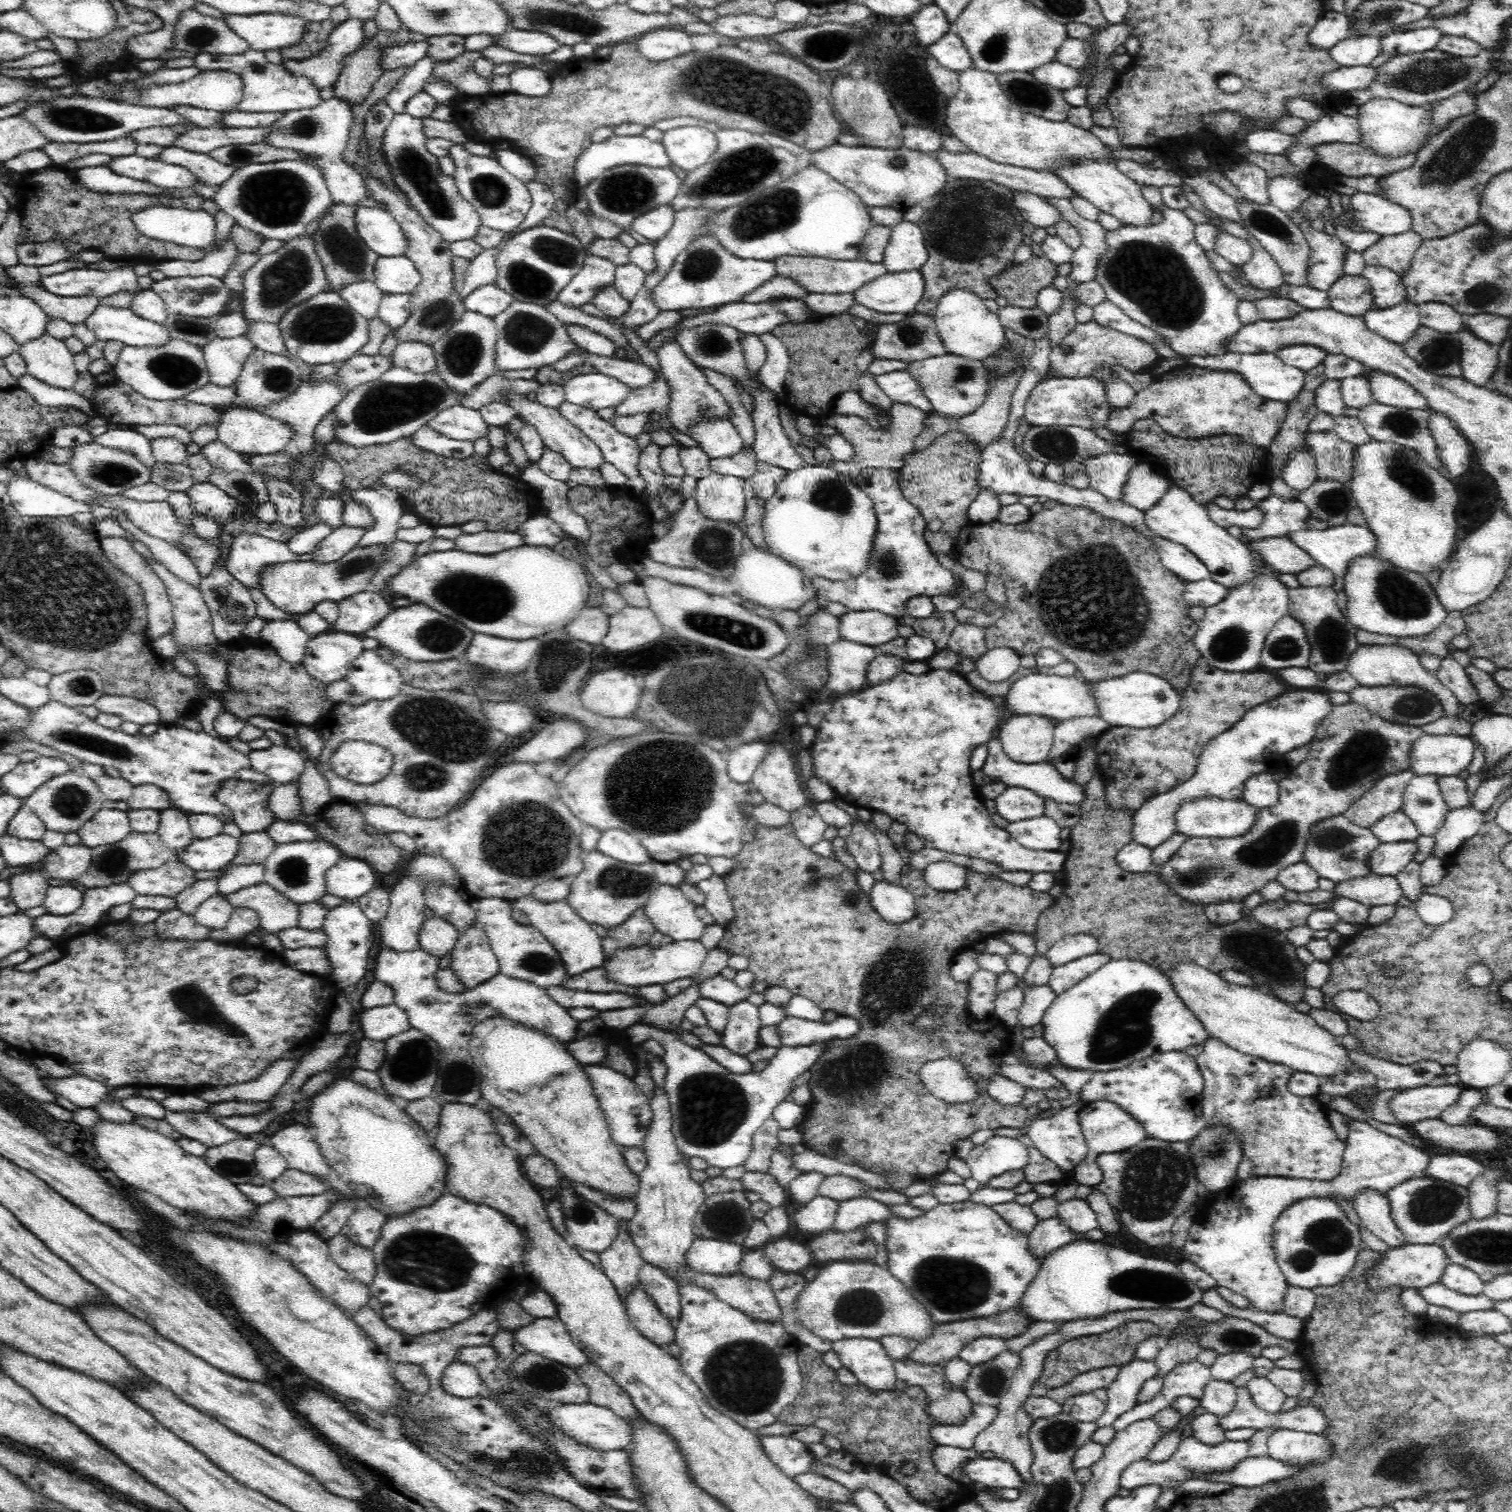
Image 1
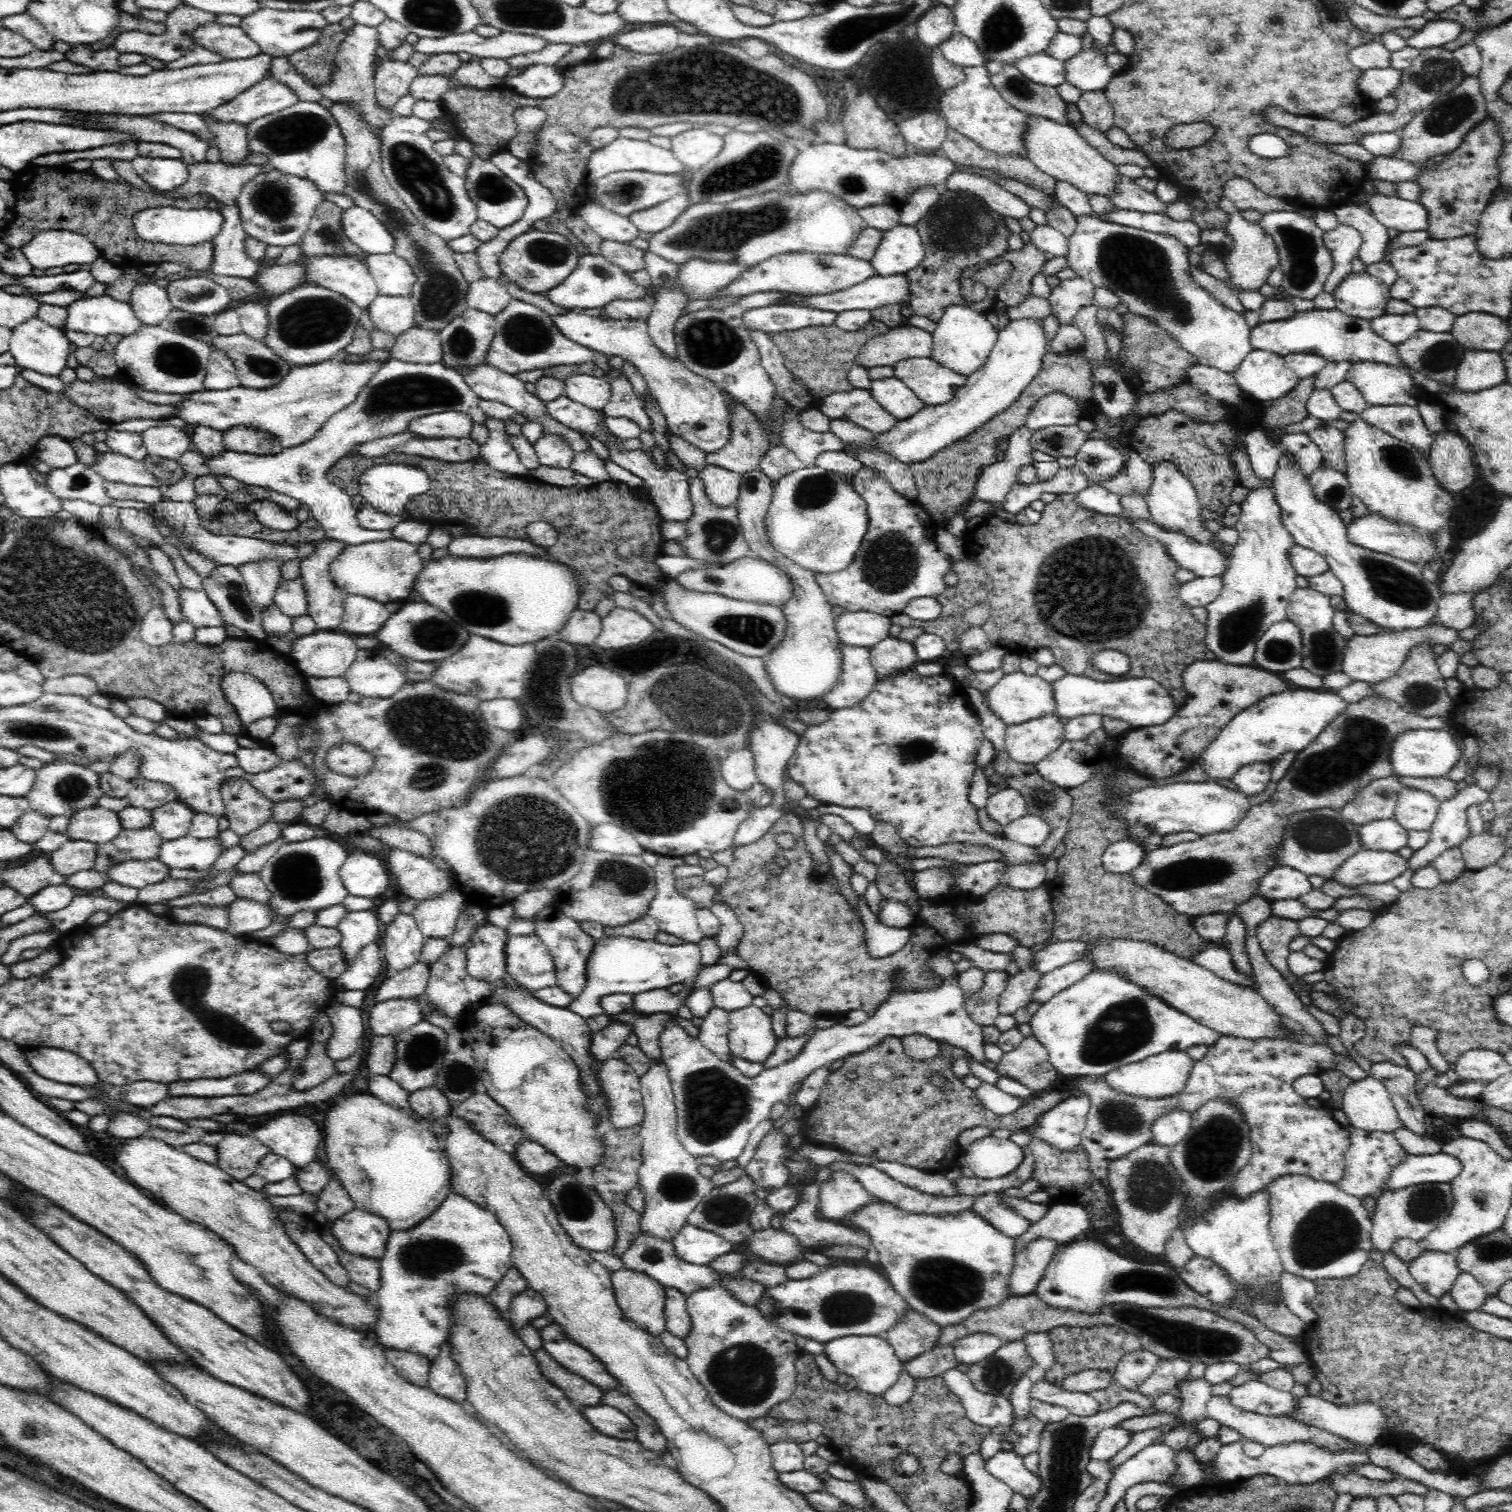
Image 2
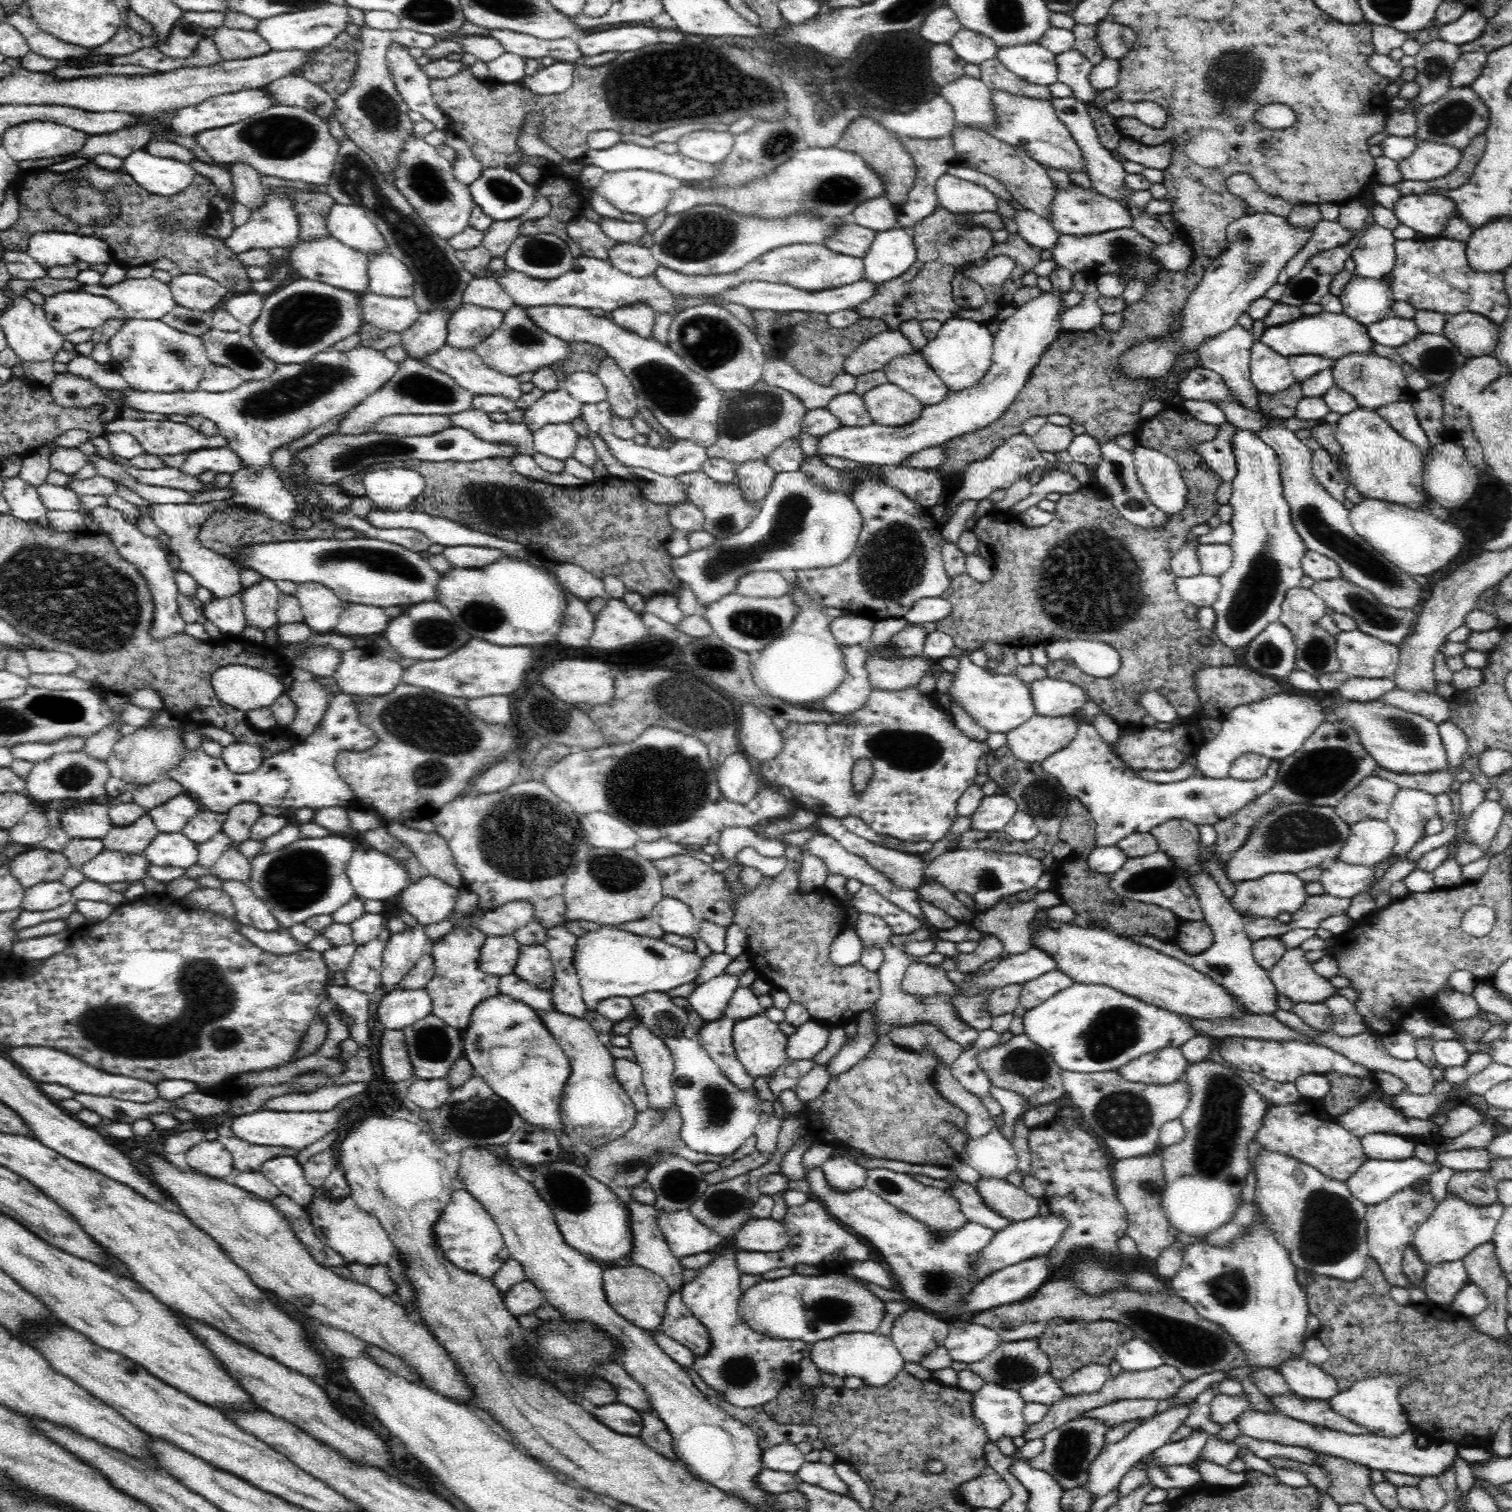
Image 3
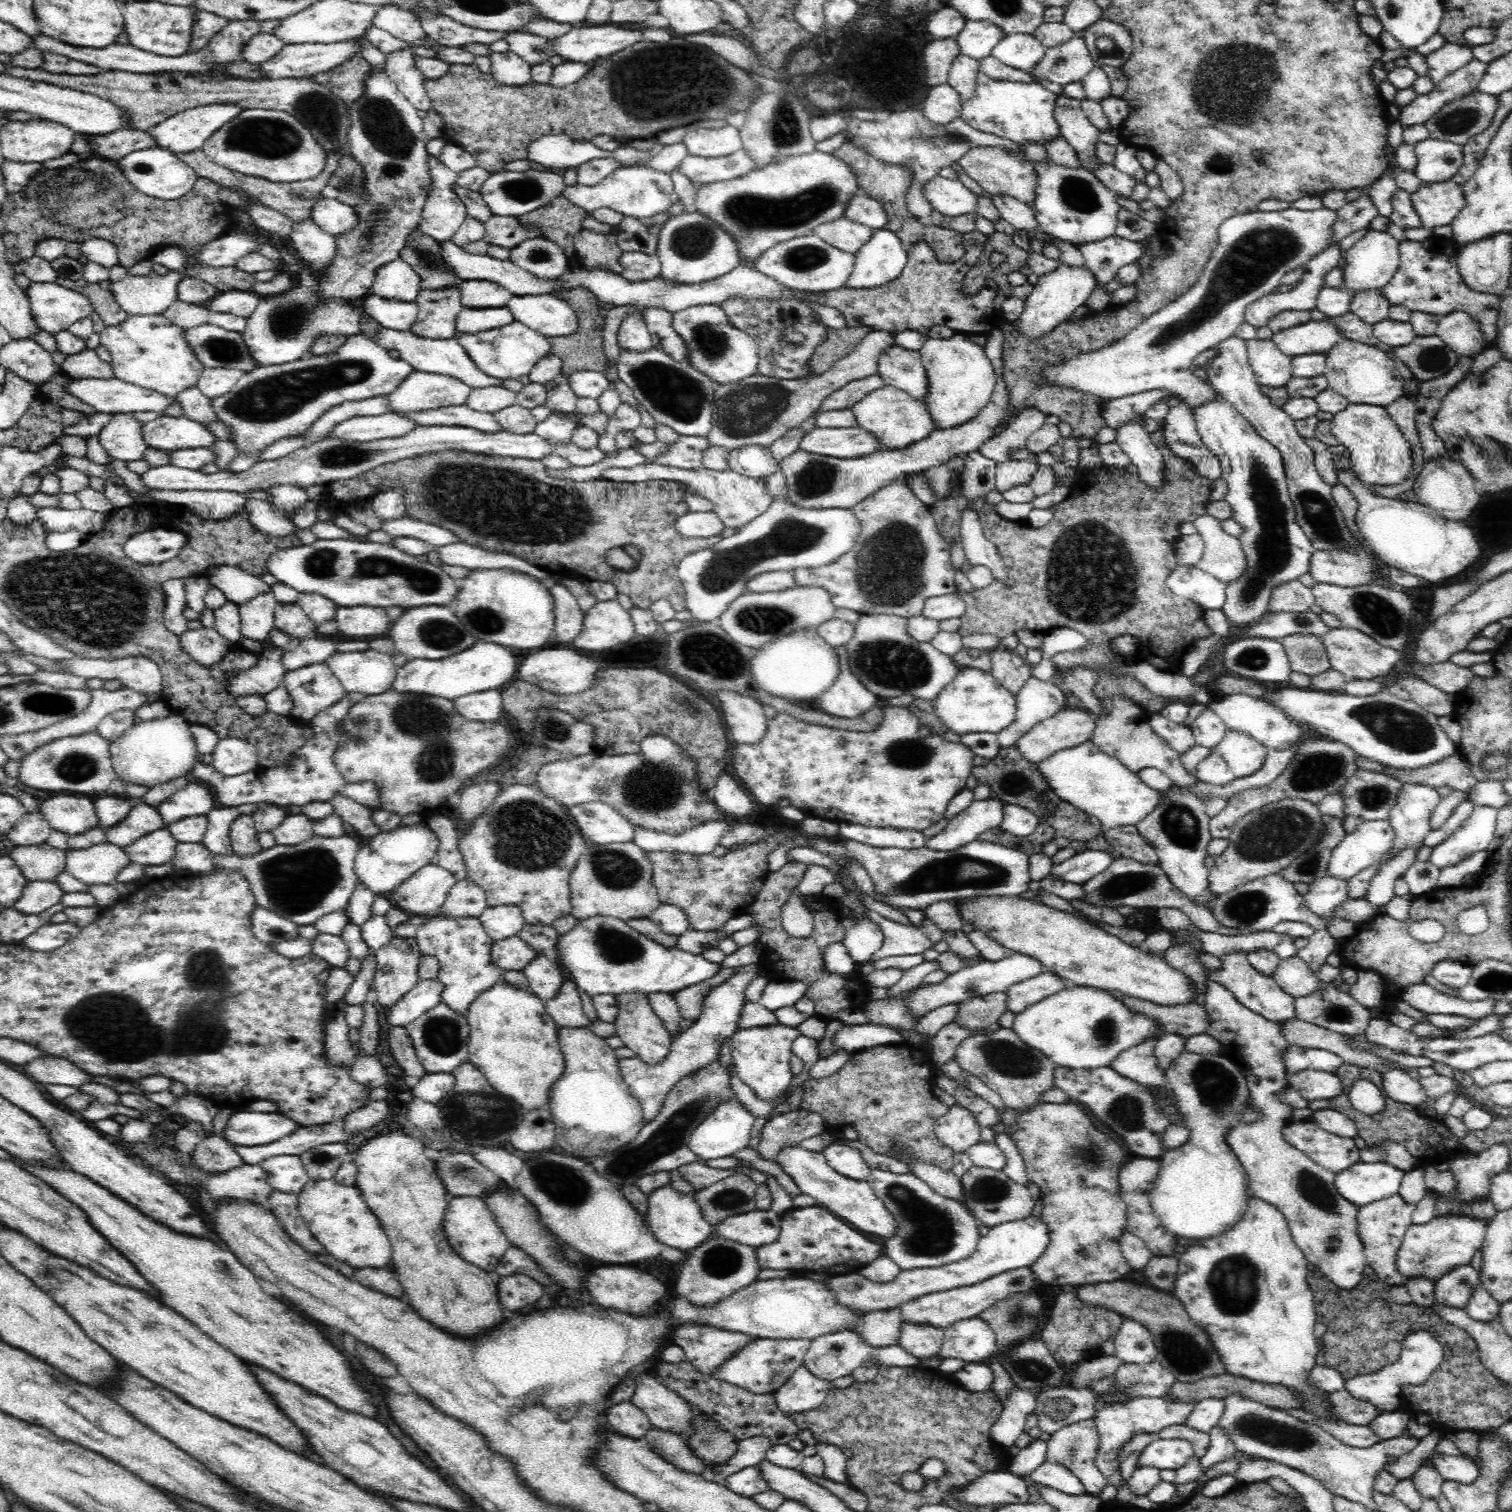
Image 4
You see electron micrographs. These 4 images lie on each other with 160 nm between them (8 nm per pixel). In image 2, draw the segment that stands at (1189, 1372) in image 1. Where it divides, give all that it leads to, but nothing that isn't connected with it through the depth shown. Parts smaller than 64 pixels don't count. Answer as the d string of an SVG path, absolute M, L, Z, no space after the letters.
M1184 1376L1176 1384L1173 1392L1177 1391L1182 1399L1181 1411L1177 1414L1180 1422L1190 1422L1190 1420L1197 1420L1205 1416L1211 1388L1212 1384L1204 1376L1200 1378Z

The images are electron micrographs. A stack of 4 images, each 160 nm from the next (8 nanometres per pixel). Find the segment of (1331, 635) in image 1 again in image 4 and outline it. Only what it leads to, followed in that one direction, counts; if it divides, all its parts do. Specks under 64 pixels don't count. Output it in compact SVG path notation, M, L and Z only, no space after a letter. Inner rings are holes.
M1294 580L1274 588L1270 598L1270 613L1306 614L1312 612L1313 605L1316 605L1316 597L1311 589L1301 584L1299 580ZM1292 634L1280 641L1286 649L1292 671L1312 677L1332 668L1330 657L1320 636Z

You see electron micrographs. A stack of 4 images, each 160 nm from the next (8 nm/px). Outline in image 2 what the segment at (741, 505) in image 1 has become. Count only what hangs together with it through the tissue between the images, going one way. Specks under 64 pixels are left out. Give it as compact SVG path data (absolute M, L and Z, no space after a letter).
M706 465L698 476L710 503L720 508L737 504L741 474L714 465Z

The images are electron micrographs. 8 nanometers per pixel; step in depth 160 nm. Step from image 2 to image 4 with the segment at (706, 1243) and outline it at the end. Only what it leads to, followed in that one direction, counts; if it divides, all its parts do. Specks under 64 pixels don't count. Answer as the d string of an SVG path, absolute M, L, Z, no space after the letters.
M666 1185L650 1193L647 1199L647 1221L658 1242L685 1253L695 1253L702 1243L715 1236L714 1227L702 1217L702 1211L693 1196L680 1195Z

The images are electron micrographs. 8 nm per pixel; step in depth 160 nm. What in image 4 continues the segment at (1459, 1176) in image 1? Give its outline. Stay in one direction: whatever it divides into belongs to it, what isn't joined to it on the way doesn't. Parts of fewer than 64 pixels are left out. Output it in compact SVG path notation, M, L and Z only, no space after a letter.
M1358 1162L1335 1175L1337 1192L1357 1207L1361 1207L1399 1192L1406 1174L1400 1164Z

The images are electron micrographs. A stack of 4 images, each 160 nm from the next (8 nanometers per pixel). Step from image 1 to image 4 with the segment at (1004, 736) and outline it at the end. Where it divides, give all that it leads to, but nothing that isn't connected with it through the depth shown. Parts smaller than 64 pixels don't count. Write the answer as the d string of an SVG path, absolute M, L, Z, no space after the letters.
M1081 706L1080 708L1067 707L1064 710L1059 710L1054 716L1038 722L1034 726L1030 726L1030 730L1018 738L1015 747L1020 751L1020 755L1028 762L1038 764L1046 757L1063 748L1070 748L1070 746L1082 744L1082 742L1090 740L1096 721L1096 717L1089 711L1081 709Z

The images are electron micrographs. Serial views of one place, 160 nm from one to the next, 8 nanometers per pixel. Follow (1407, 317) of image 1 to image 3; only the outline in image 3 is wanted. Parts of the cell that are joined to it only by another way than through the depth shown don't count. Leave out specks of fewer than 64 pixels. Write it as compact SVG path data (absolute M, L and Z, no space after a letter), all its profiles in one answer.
M1396 316L1367 324L1367 331L1375 344L1390 348L1401 347L1421 334L1413 318Z

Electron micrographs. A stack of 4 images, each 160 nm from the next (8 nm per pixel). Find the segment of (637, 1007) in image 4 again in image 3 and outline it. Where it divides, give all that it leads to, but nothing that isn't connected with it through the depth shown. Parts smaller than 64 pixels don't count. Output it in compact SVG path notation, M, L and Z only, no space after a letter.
M641 1023L629 1034L630 1049L636 1053L649 1101L648 1108L669 1113L675 1104L672 1082L674 1066L669 1049Z

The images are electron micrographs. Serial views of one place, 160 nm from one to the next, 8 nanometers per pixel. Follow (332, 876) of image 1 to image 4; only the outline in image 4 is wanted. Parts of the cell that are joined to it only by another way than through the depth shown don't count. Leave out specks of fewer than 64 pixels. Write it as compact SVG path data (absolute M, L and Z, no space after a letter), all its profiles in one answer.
M425 821L415 826L399 827L388 832L380 832L373 839L363 842L354 861L354 873L358 882L376 896L394 892L407 878L419 868L428 864L438 848L438 837Z

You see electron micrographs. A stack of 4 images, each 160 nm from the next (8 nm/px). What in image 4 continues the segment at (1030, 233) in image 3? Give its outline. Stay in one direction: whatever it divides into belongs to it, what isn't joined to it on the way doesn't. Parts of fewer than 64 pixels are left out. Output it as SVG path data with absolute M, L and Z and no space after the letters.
M994 196L991 202L1000 211L1001 218L1010 223L1015 229L1027 233L1042 231L1033 208L1019 202L1016 198L1012 196Z

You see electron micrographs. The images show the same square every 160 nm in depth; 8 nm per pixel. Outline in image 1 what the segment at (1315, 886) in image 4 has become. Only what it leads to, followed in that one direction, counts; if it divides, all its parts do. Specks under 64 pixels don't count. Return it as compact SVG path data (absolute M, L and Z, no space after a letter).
M1417 840L1408 842L1380 843L1369 856L1369 870L1382 876L1396 876L1419 851Z

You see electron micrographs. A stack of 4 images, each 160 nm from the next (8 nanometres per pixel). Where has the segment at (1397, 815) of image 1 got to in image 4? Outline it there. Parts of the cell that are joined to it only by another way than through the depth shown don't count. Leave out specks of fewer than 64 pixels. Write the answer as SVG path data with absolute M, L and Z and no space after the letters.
M1370 820L1360 824L1336 844L1329 860L1330 876L1348 880L1378 862L1394 842L1394 829L1388 820Z

